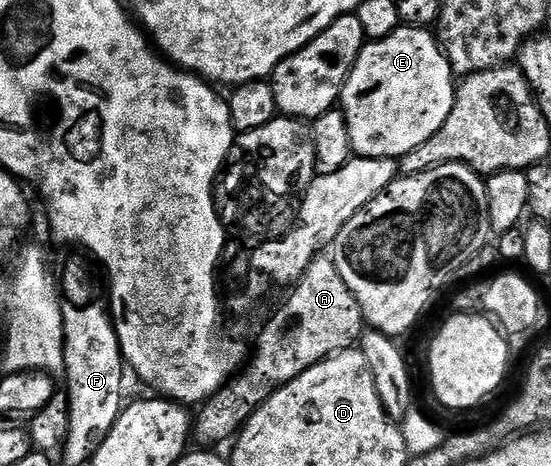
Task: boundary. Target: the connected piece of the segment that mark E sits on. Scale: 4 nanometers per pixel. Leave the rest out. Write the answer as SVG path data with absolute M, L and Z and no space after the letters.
M402 25L387 37L366 42L343 85L339 100L339 109L347 121L347 133L351 135L353 155L362 159L395 160L410 155L441 132L441 126L453 108L454 98L453 66L447 61L432 30Z

